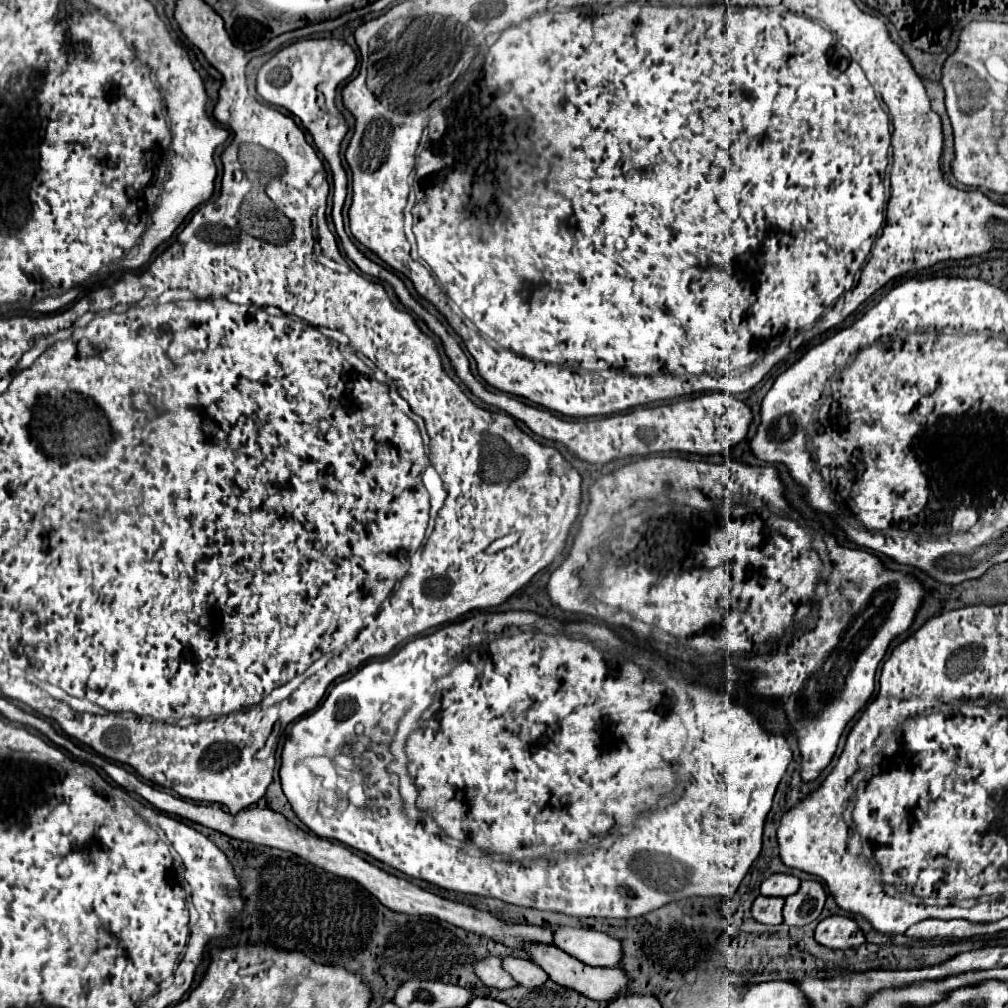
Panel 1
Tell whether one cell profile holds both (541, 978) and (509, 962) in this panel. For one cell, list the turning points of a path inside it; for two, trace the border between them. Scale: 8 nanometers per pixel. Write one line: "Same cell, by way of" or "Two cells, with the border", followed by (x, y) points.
Same cell, by way of (525, 971)

